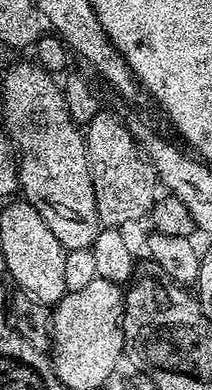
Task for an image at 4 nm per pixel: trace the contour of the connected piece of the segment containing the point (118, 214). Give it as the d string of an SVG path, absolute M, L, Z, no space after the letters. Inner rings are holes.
M102 109L86 127L85 141L101 224L107 228L121 228L145 218L160 196L160 184L151 160L142 149L140 151L133 130L116 114Z

